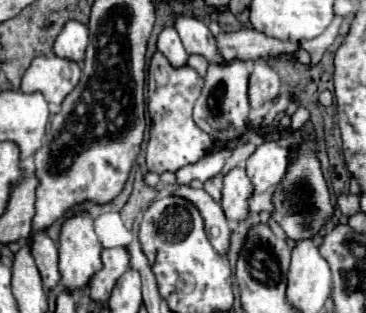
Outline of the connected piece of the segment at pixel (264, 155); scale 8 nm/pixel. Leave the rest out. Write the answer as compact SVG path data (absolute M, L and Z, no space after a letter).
M286 138L264 142L246 160L246 172L254 184L254 194L262 194L268 188L280 184L290 166L290 142Z

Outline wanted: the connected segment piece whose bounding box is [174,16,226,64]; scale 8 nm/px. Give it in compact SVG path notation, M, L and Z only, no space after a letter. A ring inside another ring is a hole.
M182 16L182 20L176 20L174 28L178 30L188 54L200 54L210 64L226 64L226 60L222 58L216 46L216 38L212 36L212 32L204 22L200 22L198 18Z

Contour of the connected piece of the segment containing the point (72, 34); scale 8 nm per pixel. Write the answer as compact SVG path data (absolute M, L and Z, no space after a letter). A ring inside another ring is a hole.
M70 20L54 42L54 54L72 62L82 62L88 46L88 28L76 20Z

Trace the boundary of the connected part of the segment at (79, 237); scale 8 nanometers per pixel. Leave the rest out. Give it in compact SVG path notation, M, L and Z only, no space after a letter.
M88 214L70 216L60 232L60 274L68 292L88 288L90 278L102 268L102 246Z

